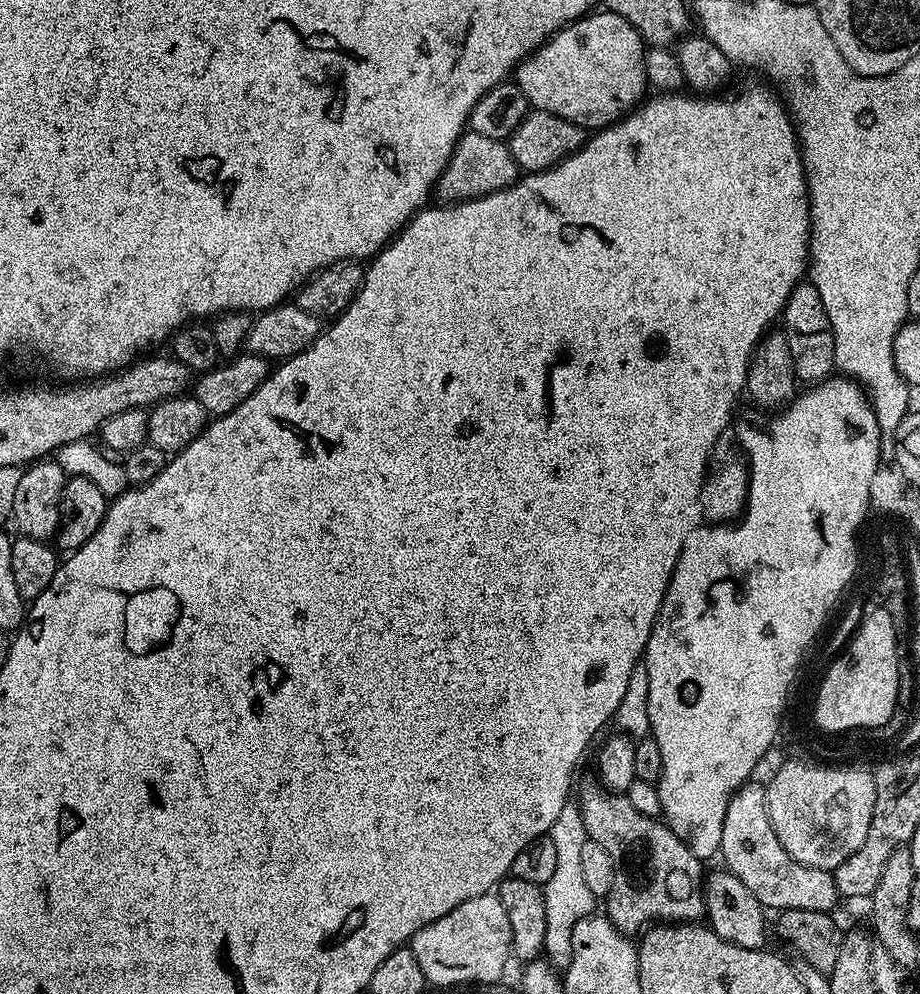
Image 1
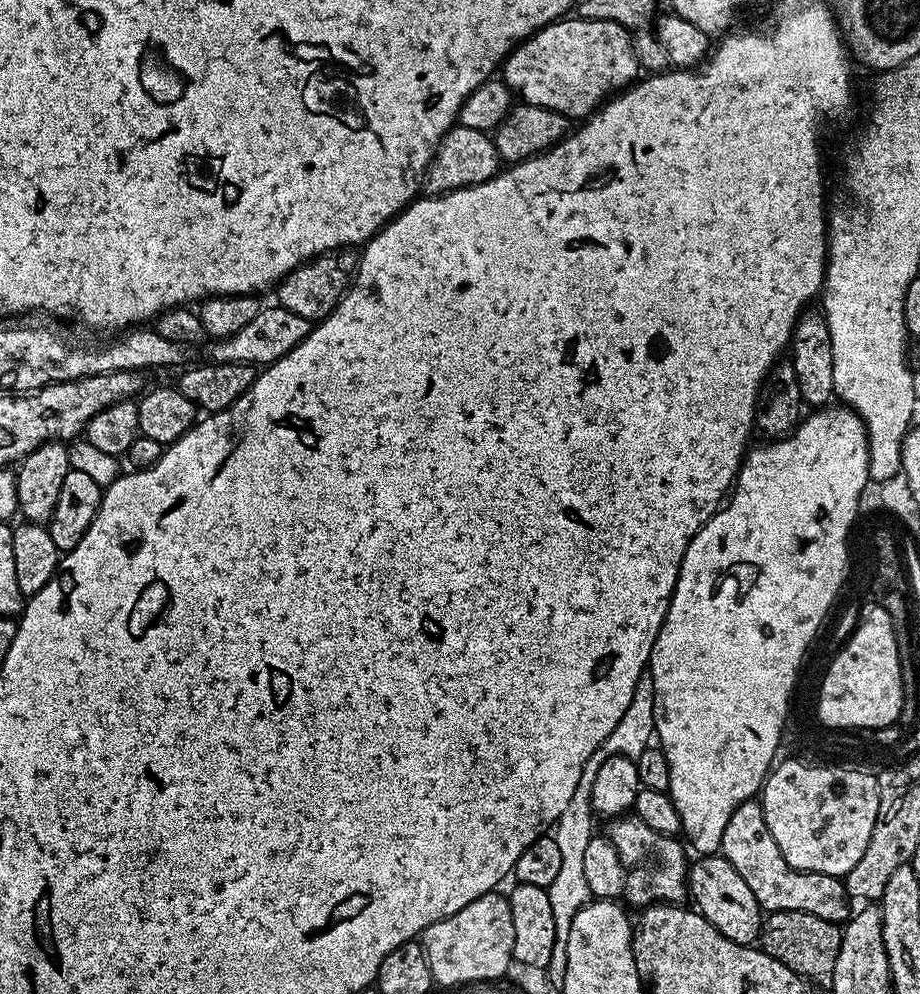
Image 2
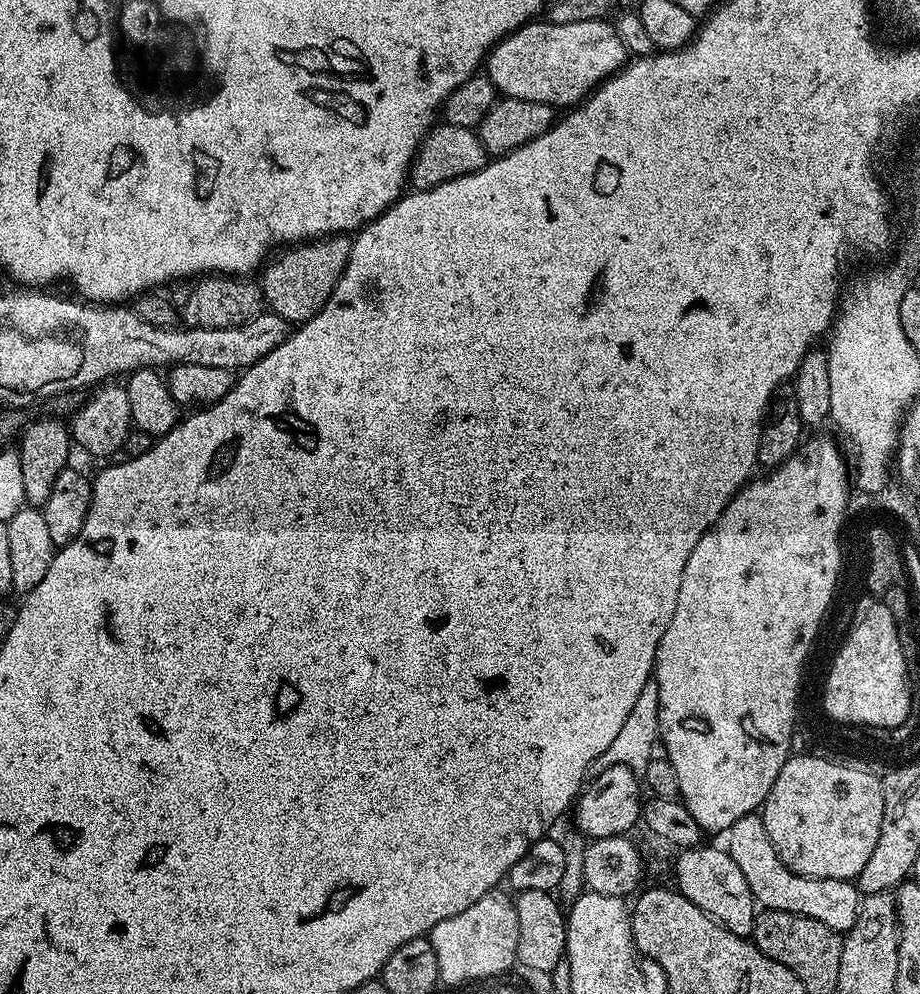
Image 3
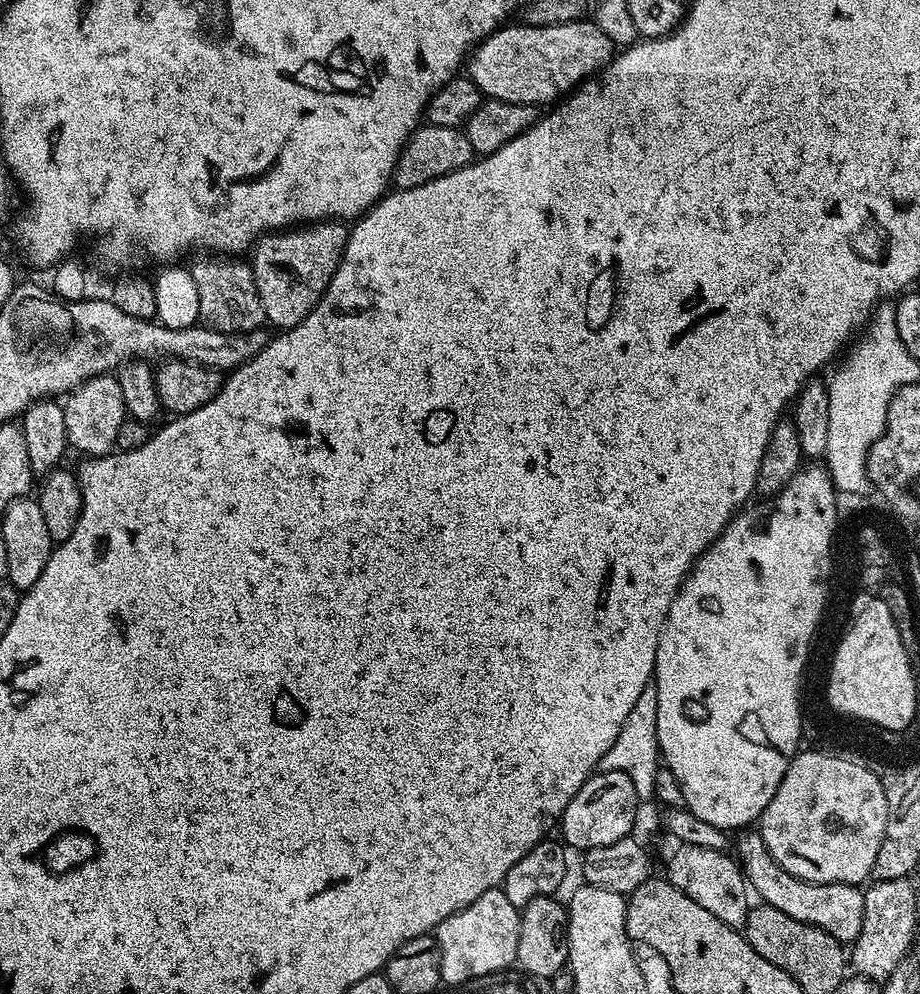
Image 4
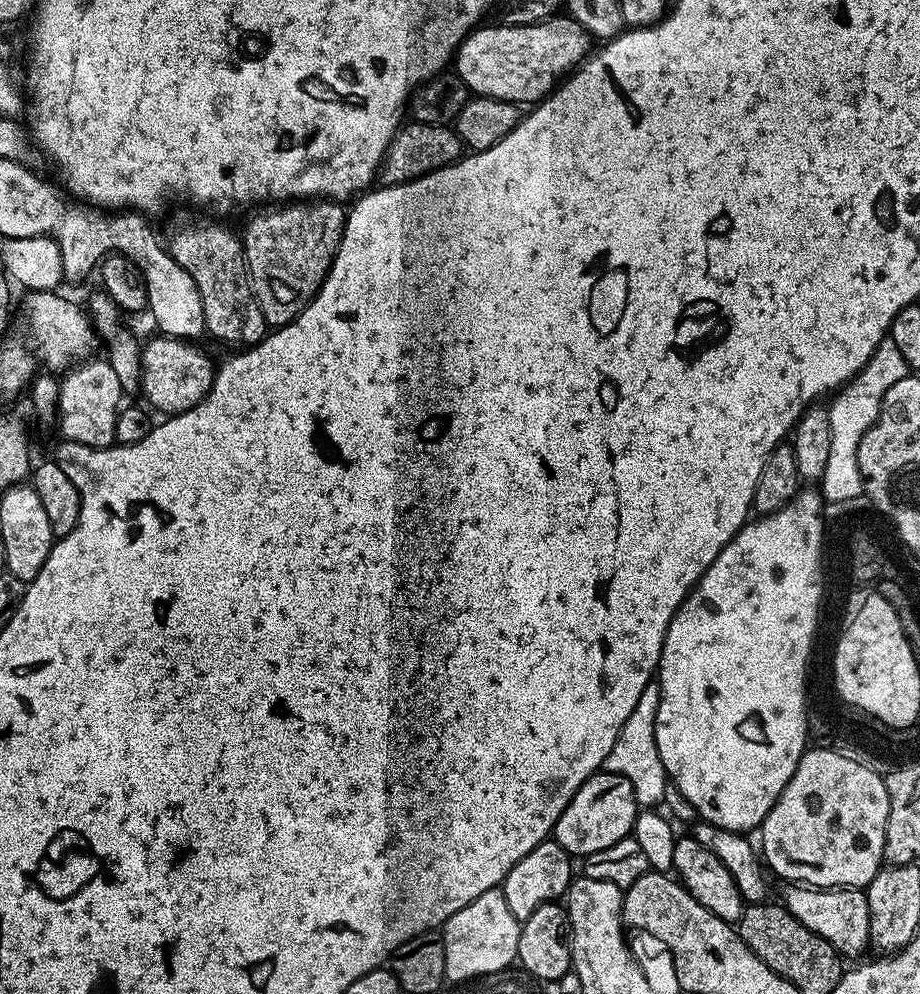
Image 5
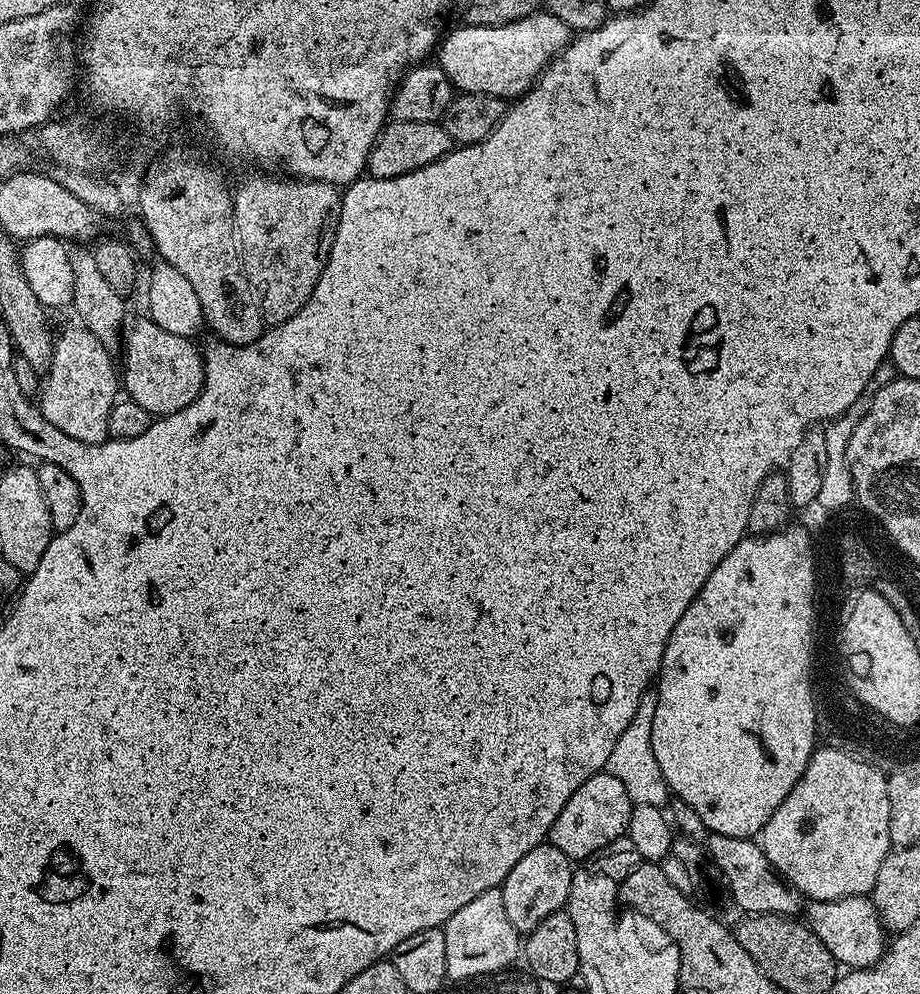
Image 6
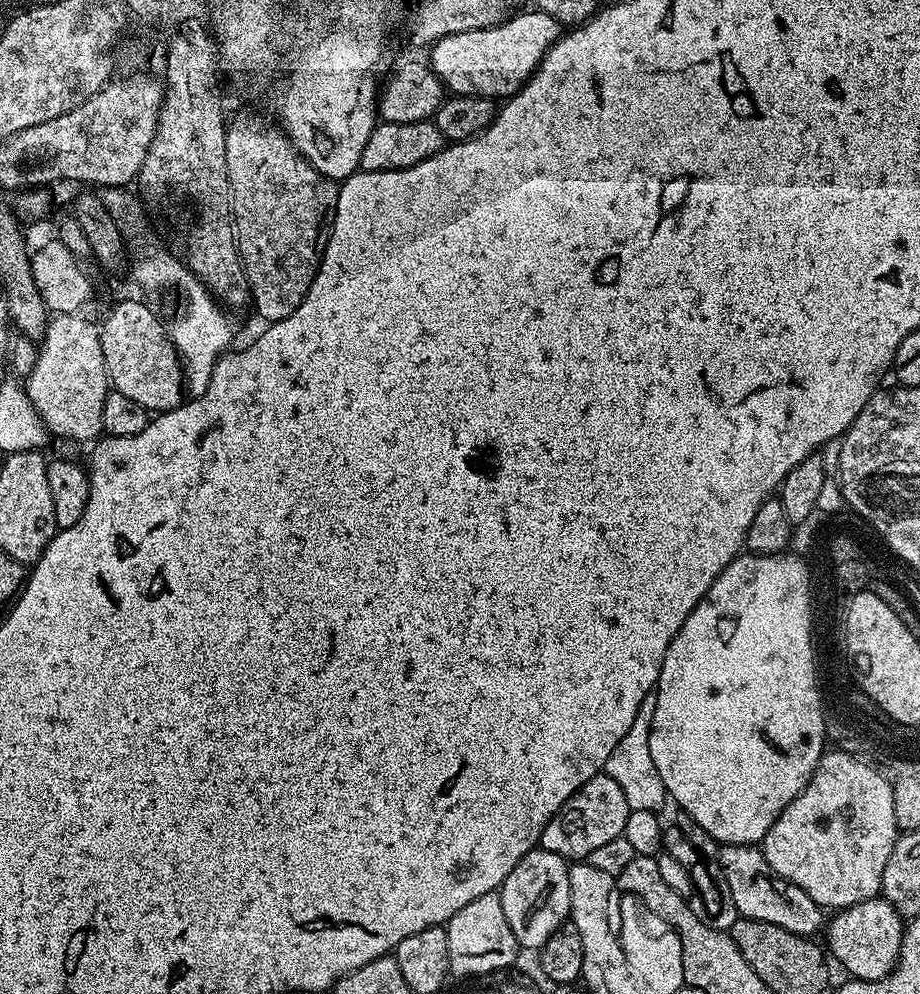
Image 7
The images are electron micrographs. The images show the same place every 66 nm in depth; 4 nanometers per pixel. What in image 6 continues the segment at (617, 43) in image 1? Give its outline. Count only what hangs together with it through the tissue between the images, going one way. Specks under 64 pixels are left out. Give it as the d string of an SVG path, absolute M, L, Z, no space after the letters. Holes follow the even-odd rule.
M538 10L533 16L502 26L474 26L464 24L445 35L438 44L438 63L453 89L474 94L490 94L501 98L519 98L540 78L540 73L568 47L570 30L562 18L554 18L547 10Z

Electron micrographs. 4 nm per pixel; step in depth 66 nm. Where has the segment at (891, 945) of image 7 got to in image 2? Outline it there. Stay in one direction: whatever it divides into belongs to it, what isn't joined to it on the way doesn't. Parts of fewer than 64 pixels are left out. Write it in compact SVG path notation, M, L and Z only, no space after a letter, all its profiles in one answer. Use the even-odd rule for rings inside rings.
M759 799L742 802L742 806L730 814L726 830L722 830L719 855L725 856L730 866L742 874L746 886L750 886L750 891L754 898L758 898L765 913L798 910L838 925L843 925L850 915L850 897L841 877L799 872L790 866L790 862L786 862L786 858L782 858L782 850L778 850L778 842L774 842L770 826L766 826L766 814Z

